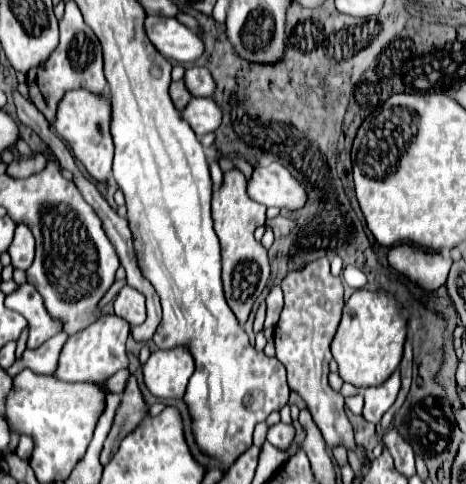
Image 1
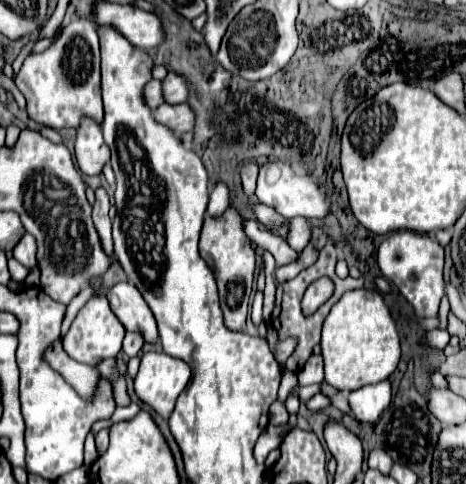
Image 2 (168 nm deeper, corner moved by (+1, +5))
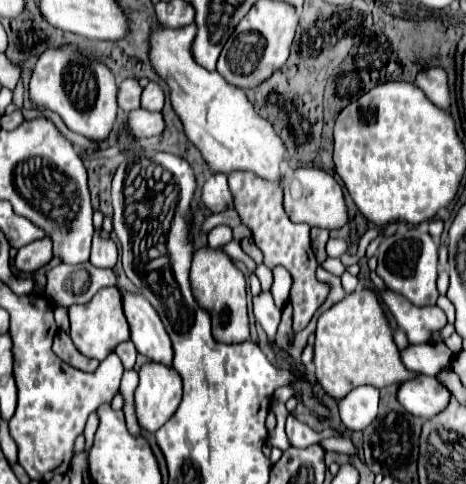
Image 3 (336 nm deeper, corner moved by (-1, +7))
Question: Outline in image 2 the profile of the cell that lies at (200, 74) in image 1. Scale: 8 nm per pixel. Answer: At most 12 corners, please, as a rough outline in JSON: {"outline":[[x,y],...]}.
{"outline":[[168,72],[164,94],[168,104],[186,102],[190,96],[186,76]]}

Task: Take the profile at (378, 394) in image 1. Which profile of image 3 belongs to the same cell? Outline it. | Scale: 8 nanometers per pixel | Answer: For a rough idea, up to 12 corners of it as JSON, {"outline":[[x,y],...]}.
{"outline":[[358,386],[338,402],[348,430],[364,430],[378,414],[380,392]]}

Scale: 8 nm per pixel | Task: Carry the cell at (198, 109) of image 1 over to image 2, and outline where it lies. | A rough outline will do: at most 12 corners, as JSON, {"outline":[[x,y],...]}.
{"outline":[[162,104],[154,118],[176,134],[192,132],[196,114],[188,104]]}

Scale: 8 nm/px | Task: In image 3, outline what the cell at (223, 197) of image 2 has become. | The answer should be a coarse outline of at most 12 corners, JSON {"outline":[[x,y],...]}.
{"outline":[[216,226],[208,234],[208,246],[220,248],[232,240],[228,226]]}

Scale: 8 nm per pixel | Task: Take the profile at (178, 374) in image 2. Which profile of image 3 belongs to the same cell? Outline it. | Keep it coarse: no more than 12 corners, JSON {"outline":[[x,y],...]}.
{"outline":[[146,362],[134,392],[136,420],[156,432],[174,416],[174,368]]}

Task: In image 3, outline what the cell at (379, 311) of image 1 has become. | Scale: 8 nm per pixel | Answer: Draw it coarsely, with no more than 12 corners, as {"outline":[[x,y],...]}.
{"outline":[[348,294],[318,318],[316,382],[334,400],[404,368],[379,295]]}

